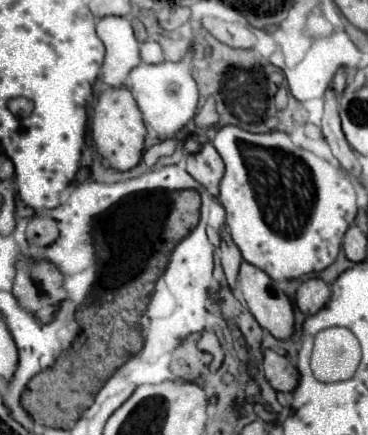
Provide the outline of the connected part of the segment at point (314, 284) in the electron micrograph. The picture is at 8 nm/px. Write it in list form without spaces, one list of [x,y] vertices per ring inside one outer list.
[[[313,277],[299,285],[299,289],[295,293],[295,303],[297,303],[299,311],[305,317],[309,317],[309,315],[315,315],[329,301],[329,295],[331,295],[329,285],[323,279]]]

